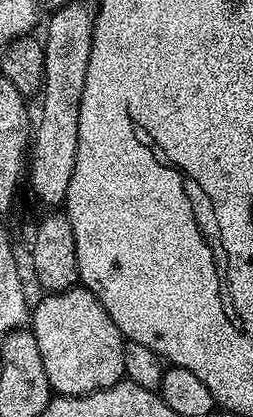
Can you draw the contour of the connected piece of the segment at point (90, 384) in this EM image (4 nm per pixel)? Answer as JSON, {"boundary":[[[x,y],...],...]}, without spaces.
{"boundary":[[[76,284],[69,290],[62,290],[56,294],[44,293],[43,299],[39,303],[33,306],[33,309],[29,314],[29,329],[32,336],[37,340],[38,351],[41,352],[41,361],[44,364],[45,373],[48,377],[48,382],[51,385],[52,391],[56,395],[68,398],[69,396],[81,396],[82,394],[92,394],[98,390],[104,390],[109,388],[113,384],[124,381],[125,378],[125,352],[123,347],[125,345],[125,339],[123,333],[117,328],[117,324],[113,324],[113,320],[109,316],[109,312],[105,312],[105,308],[101,304],[101,300],[93,292],[89,292],[86,286],[82,284]]]}

